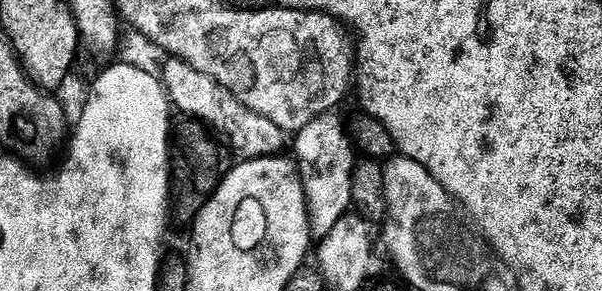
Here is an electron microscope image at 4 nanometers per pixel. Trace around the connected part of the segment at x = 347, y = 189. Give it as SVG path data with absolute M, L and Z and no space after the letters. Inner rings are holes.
M334 111L311 119L295 135L293 145L297 170L305 188L305 198L309 203L309 224L314 238L322 239L350 212L355 201L355 170L358 168L358 150L351 136L350 126Z

